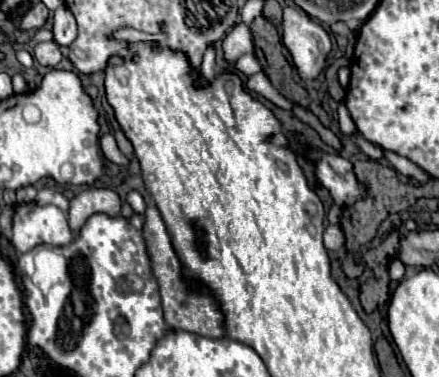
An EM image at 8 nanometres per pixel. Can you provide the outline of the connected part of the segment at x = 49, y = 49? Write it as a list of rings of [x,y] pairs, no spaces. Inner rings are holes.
[[[53,41],[37,43],[37,45],[33,47],[33,57],[35,57],[39,63],[59,63],[59,61],[61,61],[61,51],[59,51],[59,47],[57,47]]]

